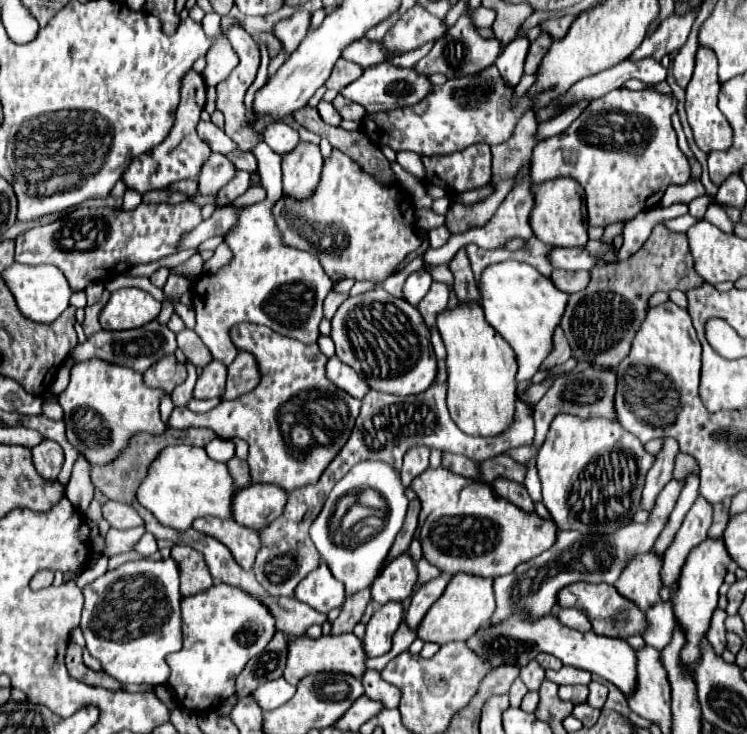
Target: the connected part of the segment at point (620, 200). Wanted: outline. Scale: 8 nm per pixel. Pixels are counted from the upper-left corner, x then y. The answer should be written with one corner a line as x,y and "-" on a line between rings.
617,88
597,98
589,108
561,134
541,140
533,150
531,180
541,184
557,176
575,178
585,190
585,207
589,226
609,226
613,222
627,224
639,212
655,208
671,184
689,182
689,162
677,146
677,134
671,124
671,116
677,112
675,96
661,94
657,90
633,92

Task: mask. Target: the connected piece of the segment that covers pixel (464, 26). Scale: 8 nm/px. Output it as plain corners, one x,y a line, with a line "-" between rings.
463,14
460,18
435,42
431,52
417,62
415,70
421,74
445,74
447,78
459,78
465,74
479,74
481,70
495,64
497,56
503,52
503,44
497,38
483,38
479,36
477,28
473,26
469,14

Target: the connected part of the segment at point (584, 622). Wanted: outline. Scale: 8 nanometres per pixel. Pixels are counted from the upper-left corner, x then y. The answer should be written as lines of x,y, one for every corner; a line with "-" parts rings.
559,608
557,610
557,618
561,620
561,624
579,630
579,632
591,632
589,626
589,618
585,618
585,614
577,608

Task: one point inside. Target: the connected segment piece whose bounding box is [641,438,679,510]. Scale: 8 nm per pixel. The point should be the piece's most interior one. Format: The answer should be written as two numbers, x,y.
662,471

